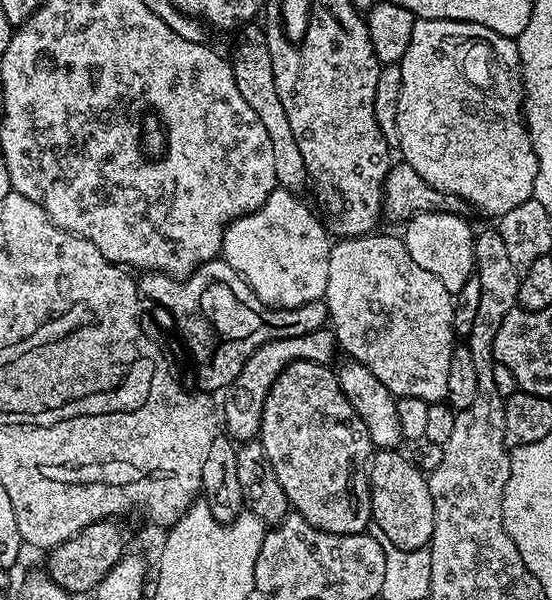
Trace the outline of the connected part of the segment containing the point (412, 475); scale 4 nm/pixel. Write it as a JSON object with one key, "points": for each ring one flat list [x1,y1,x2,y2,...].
{"points":[[380,450,370,461,372,518,375,527,380,527,379,535,391,547,413,552,415,548,431,545,436,515,427,475,402,453,400,450]]}

